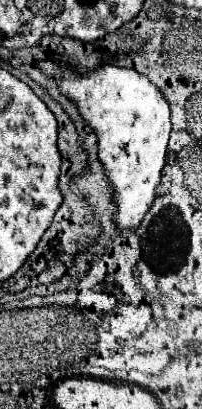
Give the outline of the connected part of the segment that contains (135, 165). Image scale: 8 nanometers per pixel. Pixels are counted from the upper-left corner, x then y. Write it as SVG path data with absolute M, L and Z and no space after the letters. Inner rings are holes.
M42 62L38 68L46 76L54 76L58 80L64 96L76 104L78 114L96 134L98 160L114 188L116 234L134 232L138 222L148 212L150 202L154 200L154 192L160 182L160 170L164 168L166 146L172 132L170 104L166 96L144 74L132 68L102 64L94 72L86 72L86 76L78 76L78 72L66 72L54 62Z

